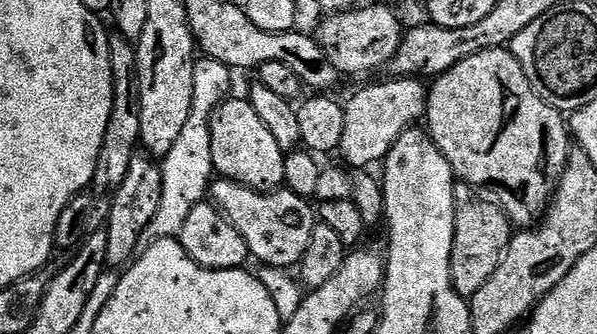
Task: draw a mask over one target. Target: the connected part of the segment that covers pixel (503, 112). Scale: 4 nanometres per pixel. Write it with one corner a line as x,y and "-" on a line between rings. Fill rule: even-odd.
509,48
480,51
480,55
468,55
468,59
460,59
460,63
456,63
454,67
441,73
439,77
433,78
429,82
426,94
424,129
436,143
436,147
444,155
444,159
448,159
455,178
475,190
489,191
493,194
497,205
506,212
507,219
514,227
533,227
542,220
550,199
554,195
554,187
562,178
562,172
566,166
566,161
570,158
572,148
572,134
568,128
567,118
559,110
553,109
547,101
538,98
536,91
528,83
528,75
524,75
524,67
520,67
520,63
514,58
514,54

